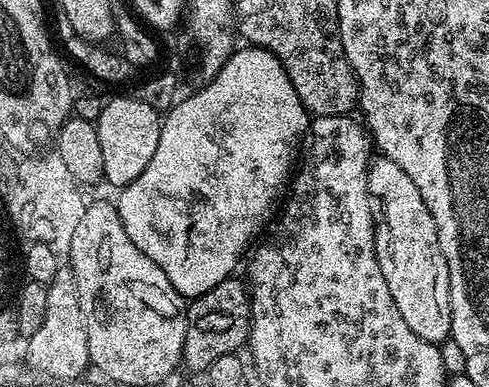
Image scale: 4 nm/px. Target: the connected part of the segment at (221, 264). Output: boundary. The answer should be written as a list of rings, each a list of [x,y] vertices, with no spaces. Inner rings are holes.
[[[246,45],[243,48],[243,51],[242,48],[235,50],[228,62],[220,69],[220,73],[216,73],[216,77],[210,83],[199,86],[197,88],[199,91],[195,95],[188,96],[186,100],[183,98],[181,101],[175,102],[174,106],[165,112],[160,142],[156,145],[156,153],[152,153],[152,161],[148,161],[144,173],[140,173],[140,177],[136,177],[136,181],[132,181],[127,187],[123,187],[117,192],[116,206],[120,213],[120,221],[124,225],[128,237],[132,237],[132,245],[136,245],[136,249],[140,249],[140,253],[152,257],[152,261],[156,261],[156,265],[160,265],[160,269],[164,269],[168,281],[172,281],[174,288],[190,301],[208,293],[208,289],[220,285],[220,281],[229,279],[235,274],[234,266],[241,261],[246,246],[261,233],[262,226],[269,221],[270,214],[274,211],[274,202],[278,198],[280,198],[279,200],[283,198],[282,186],[285,183],[287,186],[288,180],[291,178],[290,166],[293,163],[295,166],[300,155],[300,148],[304,143],[304,136],[308,131],[306,106],[300,101],[296,89],[292,89],[292,81],[288,77],[288,73],[284,73],[282,62],[271,51],[265,51],[262,47]]]

